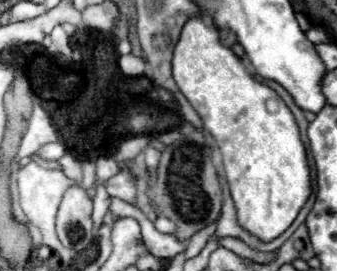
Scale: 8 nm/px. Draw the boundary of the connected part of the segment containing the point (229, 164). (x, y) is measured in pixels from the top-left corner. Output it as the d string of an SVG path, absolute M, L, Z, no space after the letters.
M191 18L183 26L181 38L173 54L173 78L179 90L183 92L183 96L201 116L203 130L215 138L221 150L239 224L265 242L283 234L291 226L291 222L297 218L299 210L303 208L303 204L307 202L311 194L311 176L309 176L305 148L299 138L295 118L291 116L291 110L287 108L287 104L283 104L283 100L279 98L275 90L257 82L245 70L245 66L233 54L233 50L219 42L217 28L205 26L201 18Z

